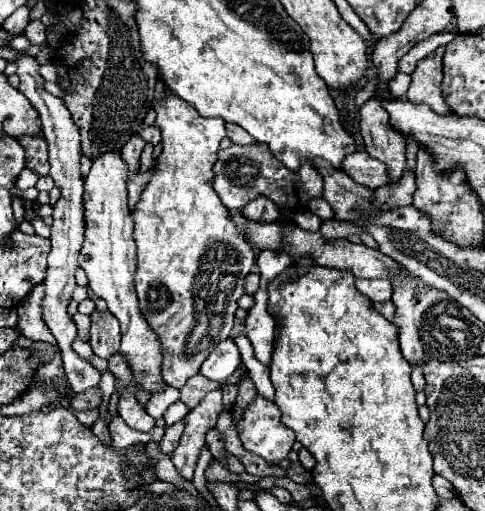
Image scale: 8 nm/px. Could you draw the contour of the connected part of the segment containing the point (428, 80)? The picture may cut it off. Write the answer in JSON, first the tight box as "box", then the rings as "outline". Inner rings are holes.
{"box":[407,47,451,115],"outline":[[[439,47],[439,49],[435,49],[435,53],[427,55],[423,61],[419,61],[415,73],[411,75],[413,81],[407,89],[407,99],[411,103],[425,103],[439,115],[451,113],[449,105],[441,97],[443,53],[445,53],[445,47]]]}

